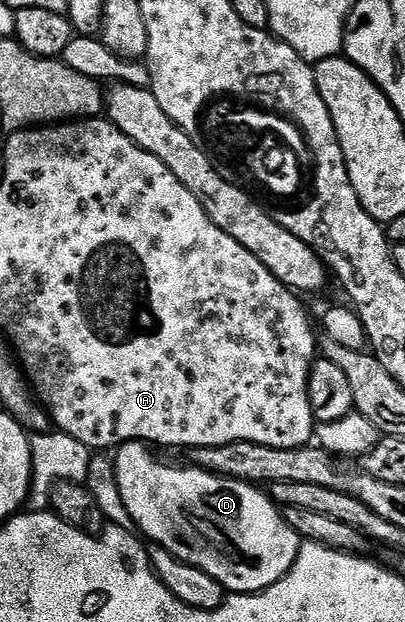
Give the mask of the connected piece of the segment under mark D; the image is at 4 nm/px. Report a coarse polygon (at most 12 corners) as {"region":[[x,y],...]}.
{"region":[[114,451],[145,540],[255,595],[300,534],[257,484]]}

